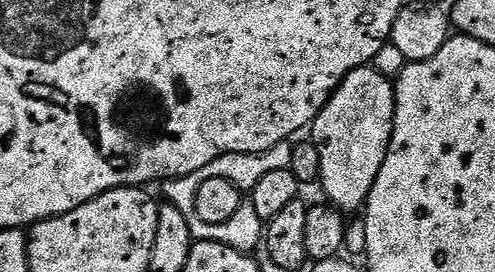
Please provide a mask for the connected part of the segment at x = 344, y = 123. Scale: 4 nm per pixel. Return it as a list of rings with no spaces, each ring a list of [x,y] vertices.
[[[373,66],[357,67],[348,73],[348,77],[344,77],[322,112],[314,118],[313,131],[312,141],[320,153],[320,188],[330,198],[327,200],[343,213],[361,212],[376,181],[376,173],[380,173],[380,165],[384,165],[384,157],[390,148],[390,138],[394,132],[394,83]]]

